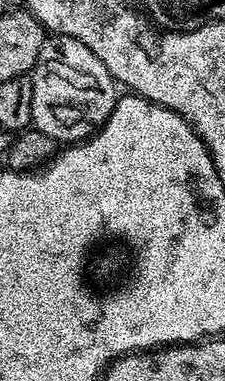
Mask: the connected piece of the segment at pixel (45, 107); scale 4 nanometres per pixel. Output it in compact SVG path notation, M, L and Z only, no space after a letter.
M51 35L44 40L31 79L33 83L32 126L51 136L57 143L70 145L90 139L111 116L115 102L121 98L120 92L115 92L117 84L107 66L97 61L94 53L85 45L81 45L81 41L64 35Z

